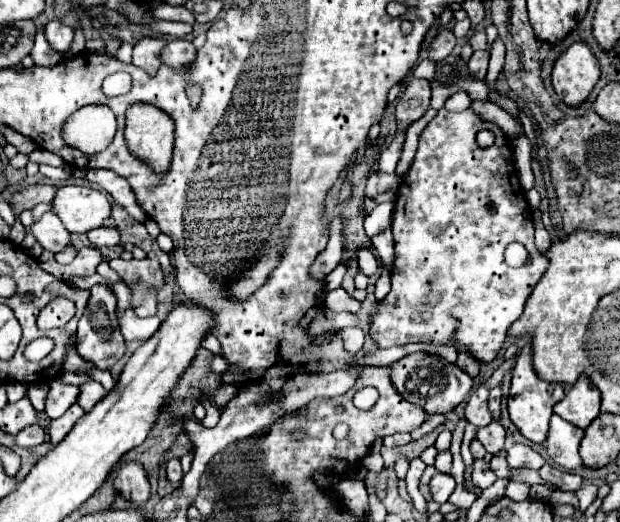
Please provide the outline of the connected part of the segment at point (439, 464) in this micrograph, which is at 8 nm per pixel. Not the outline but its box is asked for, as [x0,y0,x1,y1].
[435,452,451,474]

